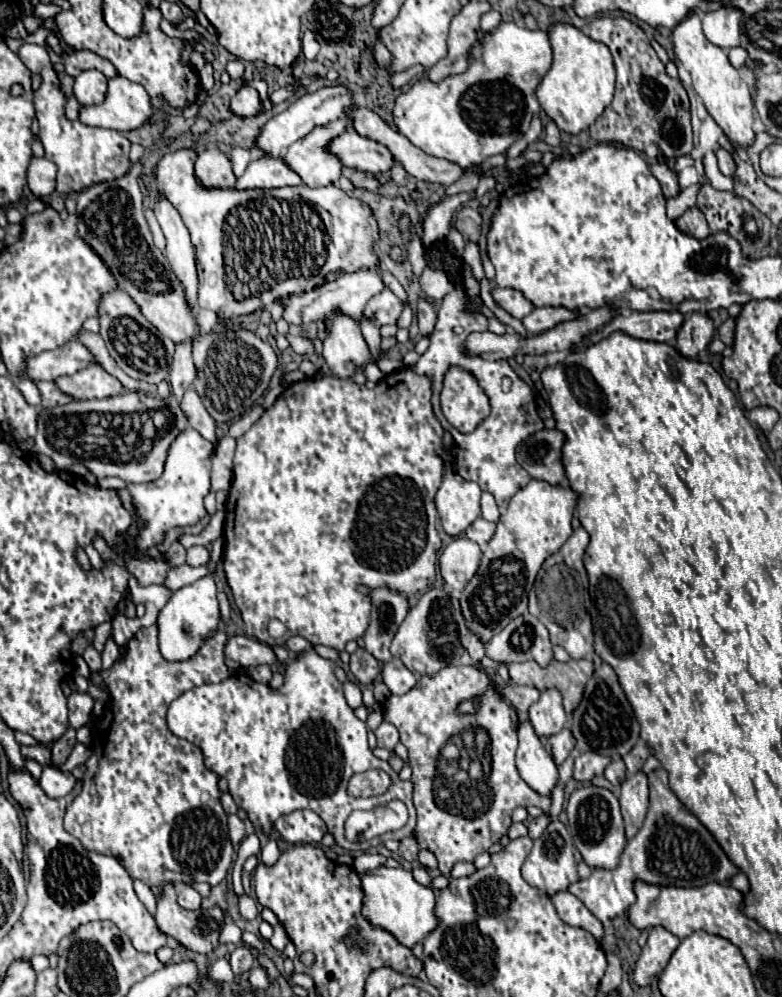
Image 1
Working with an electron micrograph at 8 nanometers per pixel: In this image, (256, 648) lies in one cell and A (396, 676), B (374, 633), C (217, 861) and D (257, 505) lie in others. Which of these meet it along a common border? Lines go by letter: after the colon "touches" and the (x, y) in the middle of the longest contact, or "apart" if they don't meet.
A: apart
B: apart
C: touches (223, 650)
D: touches (256, 639)

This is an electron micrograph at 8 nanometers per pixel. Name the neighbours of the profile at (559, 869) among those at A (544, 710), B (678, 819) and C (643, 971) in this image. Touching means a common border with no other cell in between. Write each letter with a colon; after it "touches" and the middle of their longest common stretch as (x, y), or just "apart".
A: apart
B: touches (572, 883)
C: apart

